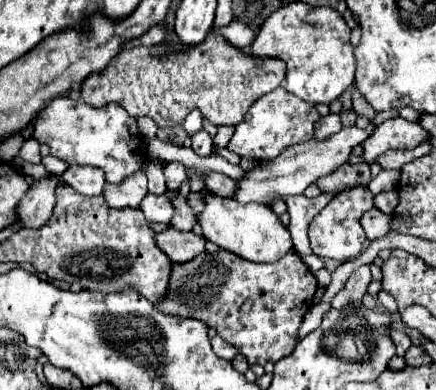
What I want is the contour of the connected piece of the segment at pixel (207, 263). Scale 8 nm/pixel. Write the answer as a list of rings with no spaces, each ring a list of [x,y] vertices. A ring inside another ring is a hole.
[[[219,249],[217,253],[197,255],[197,259],[191,259],[189,263],[173,265],[165,299],[155,305],[157,311],[161,311],[163,315],[199,319],[207,327],[213,327],[225,341],[233,343],[239,353],[247,357],[249,365],[265,365],[267,361],[277,363],[279,359],[293,353],[299,341],[299,327],[303,323],[305,313],[313,305],[315,291],[317,279],[295,251],[287,253],[279,263],[249,263],[225,249]]]

